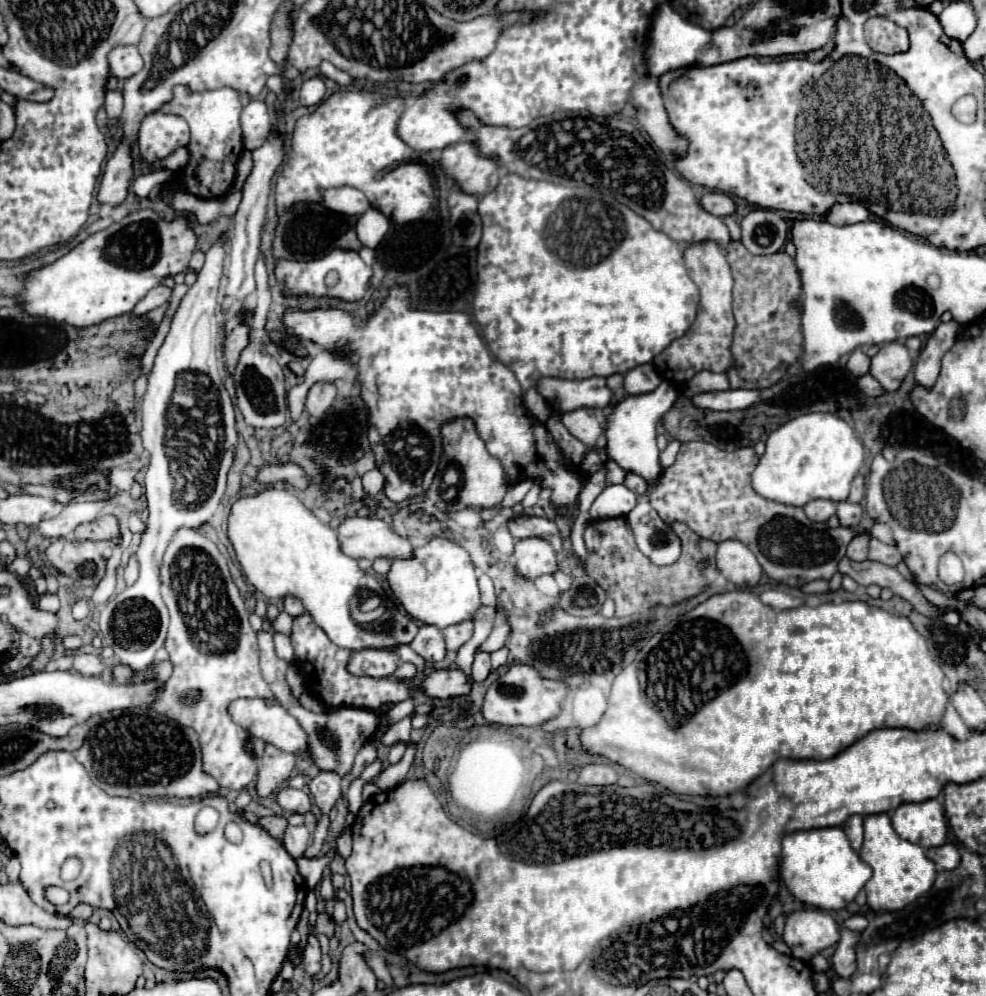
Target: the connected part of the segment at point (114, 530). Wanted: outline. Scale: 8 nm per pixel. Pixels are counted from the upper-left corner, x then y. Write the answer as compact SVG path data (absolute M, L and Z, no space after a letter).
M102 515L96 521L82 523L74 529L76 539L92 539L92 541L106 541L110 545L120 545L120 527L116 515Z

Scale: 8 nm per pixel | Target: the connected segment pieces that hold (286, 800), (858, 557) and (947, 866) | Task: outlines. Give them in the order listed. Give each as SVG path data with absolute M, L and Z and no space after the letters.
M292 787L280 789L276 795L276 801L284 811L292 811L292 813L308 813L312 809L310 795L306 791L292 789Z
M870 533L856 535L850 541L850 545L848 545L846 557L848 559L854 559L854 561L866 561L866 555L868 555L868 539L870 539Z
M946 843L942 847L932 847L926 851L926 855L936 863L938 869L944 869L944 871L952 871L960 863L960 855L952 843Z

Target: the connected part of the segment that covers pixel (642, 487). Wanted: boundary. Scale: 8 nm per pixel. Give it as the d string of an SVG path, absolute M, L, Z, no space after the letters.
M628 473L628 475L626 475L624 485L626 485L630 491L634 491L638 497L644 497L646 491L648 491L648 483L646 483L646 479L642 479L640 475L634 475L634 473Z

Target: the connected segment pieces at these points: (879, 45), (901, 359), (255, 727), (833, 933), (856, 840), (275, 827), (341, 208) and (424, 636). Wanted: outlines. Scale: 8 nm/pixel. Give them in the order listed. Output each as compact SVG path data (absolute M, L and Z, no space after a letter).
M870 17L864 25L866 29L866 41L872 47L872 51L876 53L884 53L884 55L896 55L896 53L904 53L910 47L910 39L908 39L908 31L900 25L896 25L894 21L890 21L888 17Z
M888 343L880 347L880 351L872 357L870 375L878 379L884 391L896 391L910 369L912 369L912 359L908 355L908 349L900 343Z
M236 699L228 707L230 717L240 727L246 727L252 737L272 743L284 751L306 753L306 733L284 707L268 703L268 699Z
M800 909L786 917L782 937L792 949L792 957L810 961L822 949L838 943L840 931L834 919L822 909Z
M852 815L844 825L842 829L846 831L846 835L850 835L850 845L854 847L854 851L860 851L862 847L862 815Z
M262 817L260 821L258 821L258 825L260 827L264 827L270 835L284 835L284 829L286 829L286 825L288 825L288 821L286 821L286 817Z
M354 187L322 189L320 195L322 195L324 207L342 215L362 215L370 207L366 195Z
M422 625L410 647L428 663L438 663L446 657L446 643L442 631L434 625Z

